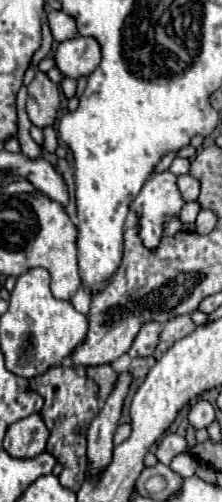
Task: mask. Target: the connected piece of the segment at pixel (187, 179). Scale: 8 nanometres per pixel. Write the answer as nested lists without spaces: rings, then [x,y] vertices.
[[[184,174],[178,178],[178,188],[184,200],[196,200],[200,194],[200,180],[194,178],[192,174]]]

